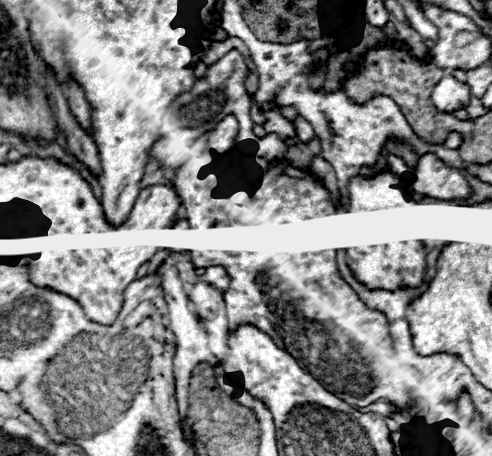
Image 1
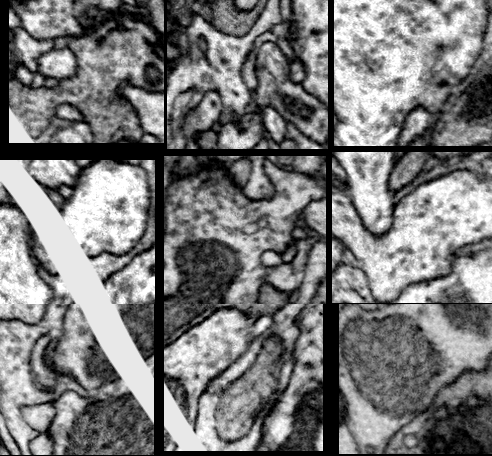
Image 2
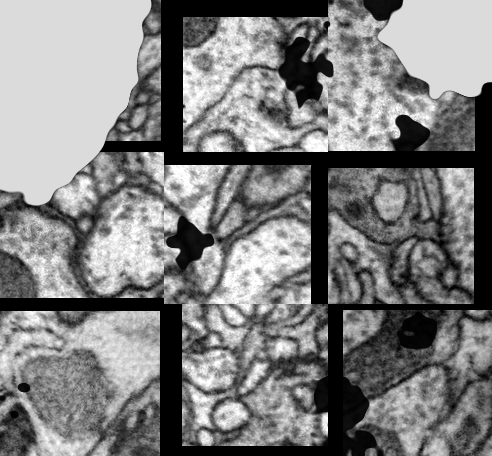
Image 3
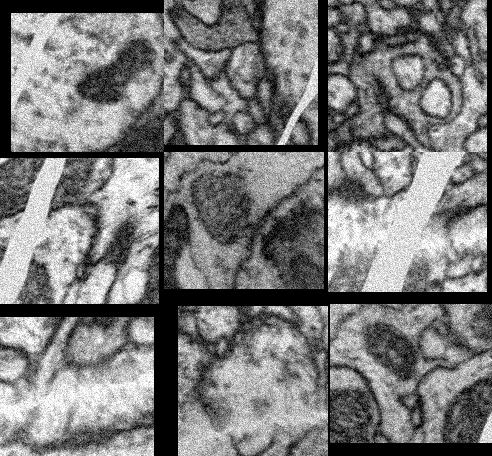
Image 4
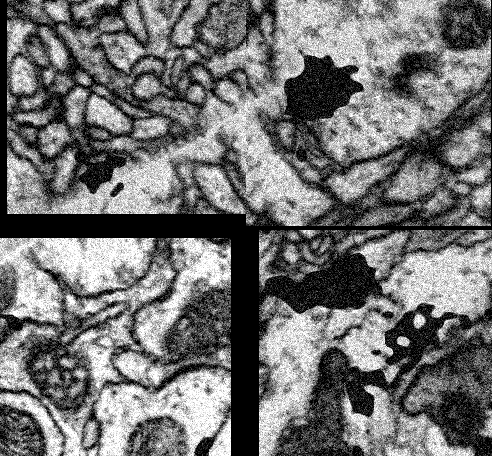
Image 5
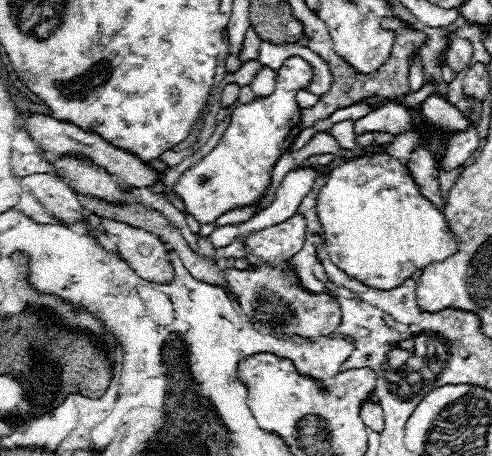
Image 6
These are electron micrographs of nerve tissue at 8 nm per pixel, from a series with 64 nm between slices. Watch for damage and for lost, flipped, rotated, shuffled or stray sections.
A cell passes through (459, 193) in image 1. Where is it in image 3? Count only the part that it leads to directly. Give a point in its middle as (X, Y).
(74, 193)

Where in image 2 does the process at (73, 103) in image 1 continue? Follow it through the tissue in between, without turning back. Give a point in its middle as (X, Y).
(419, 120)

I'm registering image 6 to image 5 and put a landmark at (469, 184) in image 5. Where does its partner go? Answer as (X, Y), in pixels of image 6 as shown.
(28, 168)

